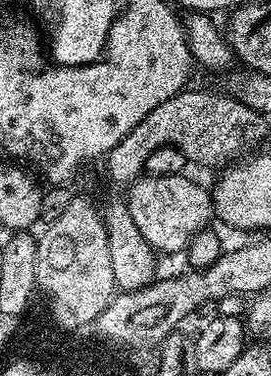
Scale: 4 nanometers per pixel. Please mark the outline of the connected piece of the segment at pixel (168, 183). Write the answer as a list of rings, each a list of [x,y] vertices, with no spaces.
[[[142,175],[128,185],[127,203],[131,218],[135,218],[135,226],[139,226],[139,234],[147,238],[147,242],[158,253],[184,253],[192,244],[195,234],[206,231],[205,224],[214,219],[213,197],[210,189],[188,180],[188,175],[150,176]]]

